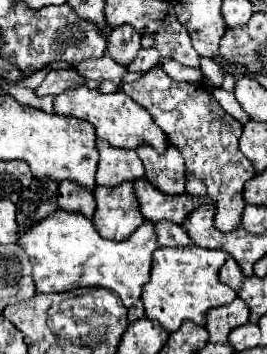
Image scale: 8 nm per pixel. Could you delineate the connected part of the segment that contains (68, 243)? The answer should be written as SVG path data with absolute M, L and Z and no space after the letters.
M56 210L52 216L44 218L36 226L20 230L22 248L28 252L32 268L34 268L34 282L38 292L68 292L76 288L106 288L120 296L122 304L130 308L142 294L142 286L148 282L152 252L158 248L156 232L152 222L144 222L128 240L116 242L102 238L92 220L74 214Z

